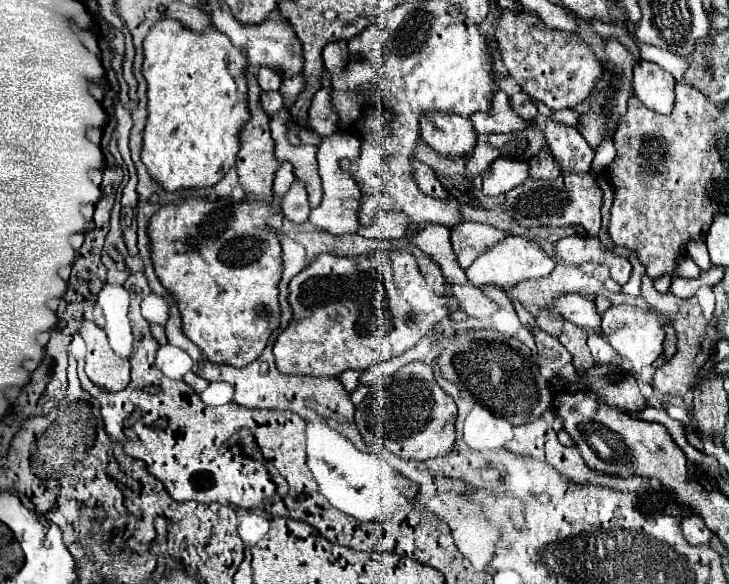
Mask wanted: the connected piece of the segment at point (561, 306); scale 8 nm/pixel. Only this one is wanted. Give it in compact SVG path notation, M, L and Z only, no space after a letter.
M564 294L562 298L554 300L554 310L550 312L550 316L554 316L554 312L580 328L600 332L602 316L598 314L594 300L590 300L582 294Z

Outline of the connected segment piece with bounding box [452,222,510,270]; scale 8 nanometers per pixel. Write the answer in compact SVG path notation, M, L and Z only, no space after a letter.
M462 222L452 228L452 246L460 266L466 270L480 254L484 254L484 250L488 250L490 246L496 246L506 236L510 234L508 232L498 234L498 230L488 224Z

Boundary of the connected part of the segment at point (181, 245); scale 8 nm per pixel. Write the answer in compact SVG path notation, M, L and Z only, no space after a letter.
M272 196L272 202L258 202L254 198L250 200L240 200L240 202L222 202L222 200L208 200L208 198L182 198L178 204L166 204L162 206L150 220L150 240L152 240L152 260L154 260L154 270L164 288L168 288L180 308L182 314L182 328L184 334L202 348L204 356L210 358L210 362L226 362L232 366L246 366L254 362L262 350L268 344L270 334L280 326L280 302L278 302L278 282L282 278L282 244L280 244L280 230L276 230L270 220L282 216L282 208Z

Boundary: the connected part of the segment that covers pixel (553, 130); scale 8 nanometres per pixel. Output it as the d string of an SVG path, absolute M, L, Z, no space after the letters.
M548 120L544 136L562 166L562 174L589 172L595 151L574 126Z

